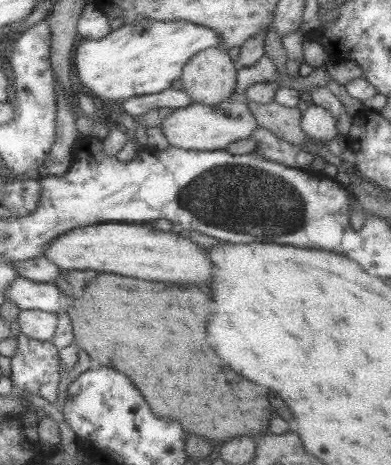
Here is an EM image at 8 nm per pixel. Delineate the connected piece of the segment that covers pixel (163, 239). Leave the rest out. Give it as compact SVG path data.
M124 223L92 224L76 226L55 238L43 252L43 255L56 263L64 271L95 270L97 272L114 272L122 276L134 276L142 280L160 280L160 282L180 282L180 284L209 284L211 279L211 264L203 249L192 243L186 237L180 237L175 230L158 232L146 226Z

